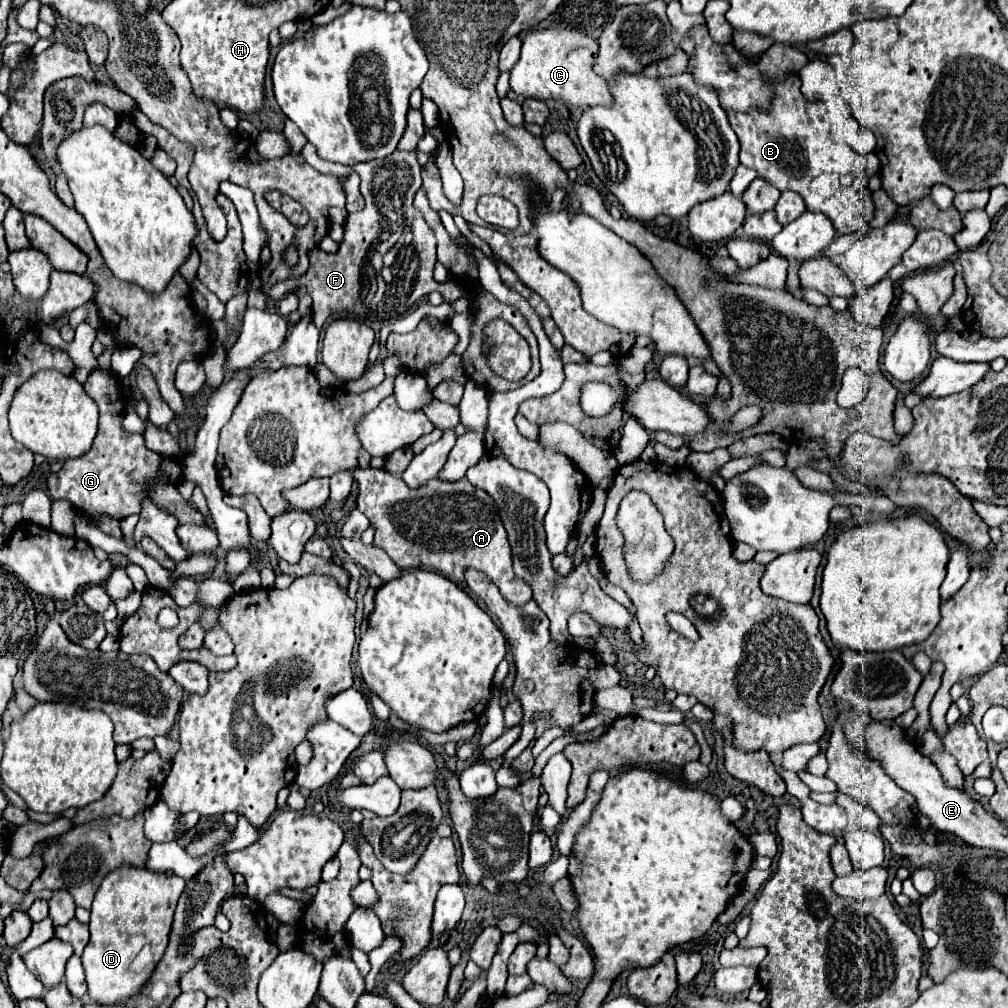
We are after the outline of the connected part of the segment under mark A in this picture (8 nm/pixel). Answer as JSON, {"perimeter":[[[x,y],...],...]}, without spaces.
{"perimeter":[[[356,469],[354,479],[358,481],[356,509],[374,525],[374,545],[382,547],[402,571],[434,571],[466,589],[464,573],[472,567],[484,571],[508,603],[520,607],[532,599],[528,585],[512,573],[506,531],[486,491],[474,487],[468,479],[444,481],[438,477],[420,489],[408,489],[400,477],[384,469]]]}

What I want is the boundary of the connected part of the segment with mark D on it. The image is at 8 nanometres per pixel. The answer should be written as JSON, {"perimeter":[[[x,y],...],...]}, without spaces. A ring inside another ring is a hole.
{"perimeter":[[[120,867],[106,875],[90,913],[90,943],[82,953],[88,995],[98,1005],[116,1005],[142,991],[160,963],[172,929],[172,915],[184,879],[138,867]]]}

